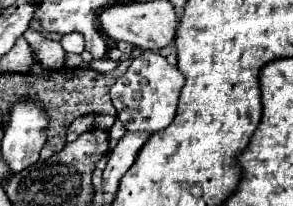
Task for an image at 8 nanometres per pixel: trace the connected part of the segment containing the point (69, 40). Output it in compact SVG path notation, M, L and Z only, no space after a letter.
M81 33L64 34L59 39L59 43L66 52L81 53L81 51L85 50L85 40L84 37L81 37Z

